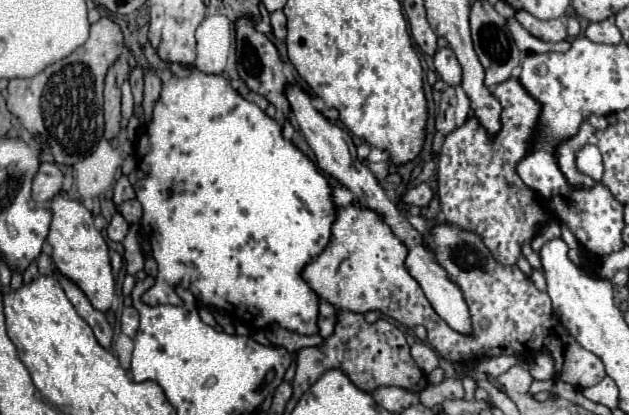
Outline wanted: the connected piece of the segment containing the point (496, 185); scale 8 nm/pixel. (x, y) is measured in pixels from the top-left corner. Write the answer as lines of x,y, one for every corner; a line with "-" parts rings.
518,79
500,83
492,95
502,105
502,129
496,137
490,137
476,117
468,117
444,139
438,157
438,197
448,223
480,235
498,263
516,265
522,257
522,245
536,235
540,223
548,223
550,219
536,193
516,173
516,163
528,153
536,135
534,127
540,105
526,93

